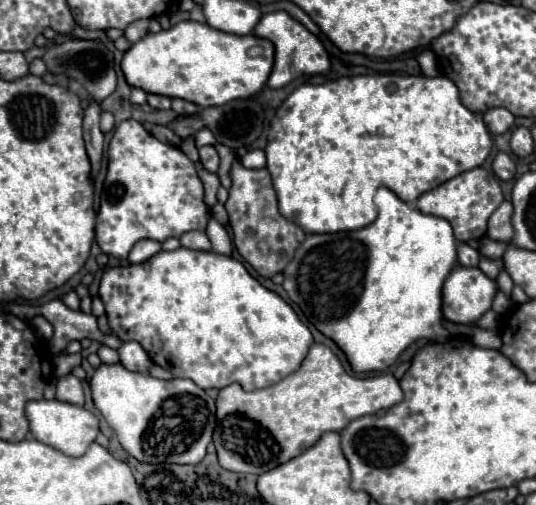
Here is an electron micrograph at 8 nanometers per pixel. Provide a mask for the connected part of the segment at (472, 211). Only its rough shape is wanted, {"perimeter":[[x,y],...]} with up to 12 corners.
{"perimeter":[[483,167],[423,193],[415,205],[447,219],[457,241],[485,237],[501,203]]}

